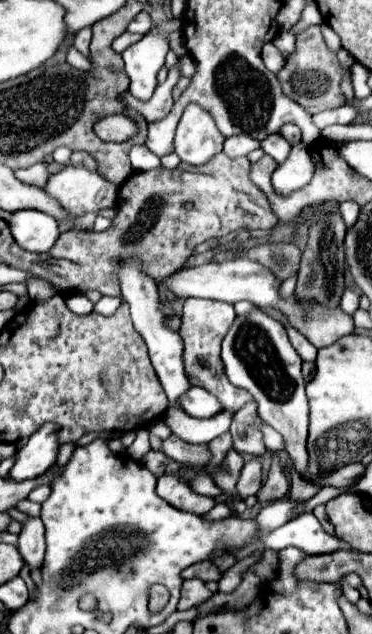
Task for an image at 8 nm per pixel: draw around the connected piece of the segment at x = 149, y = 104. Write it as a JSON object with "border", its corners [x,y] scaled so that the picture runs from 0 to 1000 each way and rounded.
{"border":[[[487,91],[476,95],[476,101],[454,110],[454,120],[438,132],[427,132],[427,139],[417,142],[417,148],[395,158],[395,161],[379,161],[379,158],[363,158],[347,142],[325,148],[325,161],[331,167],[352,170],[352,174],[368,174],[374,180],[390,183],[395,192],[411,192],[411,189],[427,189],[427,186],[444,186],[460,170],[465,170],[465,155],[460,155],[460,142],[465,136],[481,129],[487,123]]]}

